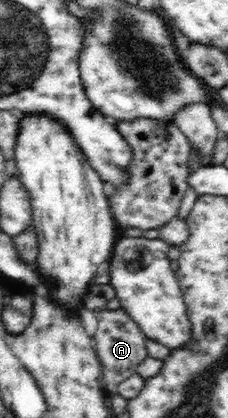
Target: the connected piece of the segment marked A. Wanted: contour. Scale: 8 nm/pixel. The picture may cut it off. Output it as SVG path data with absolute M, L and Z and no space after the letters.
M122 308L115 311L94 312L98 319L98 328L94 334L95 351L102 365L101 388L109 395L117 392L117 386L136 374L138 365L144 361L147 353L147 335L128 316Z

